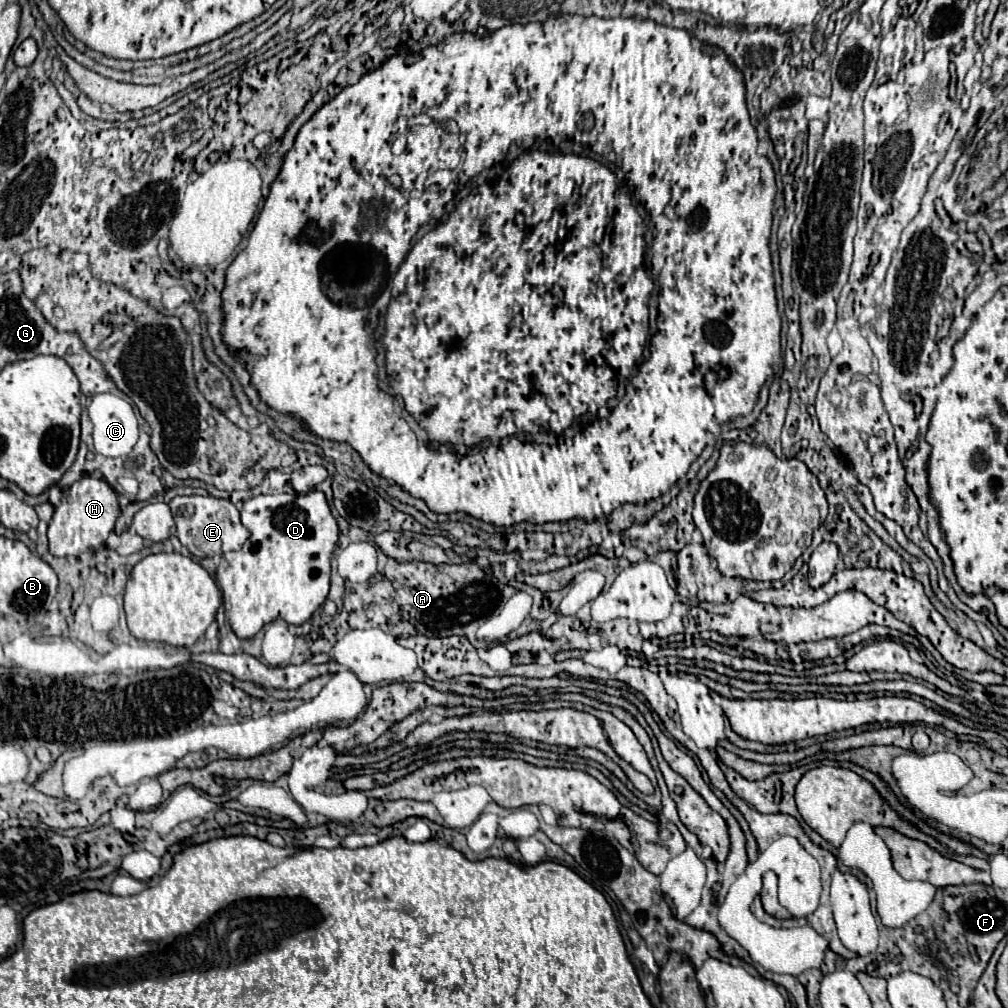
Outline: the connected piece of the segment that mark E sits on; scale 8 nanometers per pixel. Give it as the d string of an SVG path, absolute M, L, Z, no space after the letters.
M211 495L199 497L175 497L171 503L171 513L177 523L177 537L183 547L187 547L195 557L215 557L227 551L237 551L247 541L249 531L239 521L239 511L233 503L225 499L215 499Z

